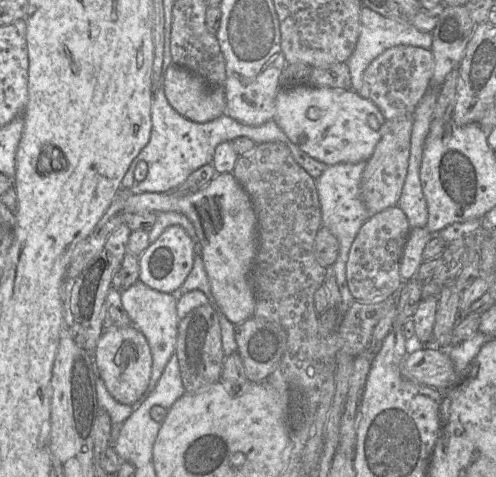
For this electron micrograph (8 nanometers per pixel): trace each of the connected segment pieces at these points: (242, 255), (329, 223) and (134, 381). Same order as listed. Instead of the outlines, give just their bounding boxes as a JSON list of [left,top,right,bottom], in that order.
[[125,173,257,324],[316,162,370,307],[94,325,152,405]]

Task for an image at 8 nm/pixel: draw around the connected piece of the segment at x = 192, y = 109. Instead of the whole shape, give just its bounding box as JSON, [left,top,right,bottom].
[164,64,225,123]

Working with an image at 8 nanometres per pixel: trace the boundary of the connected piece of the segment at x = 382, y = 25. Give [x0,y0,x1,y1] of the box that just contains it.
[345,6,432,91]

